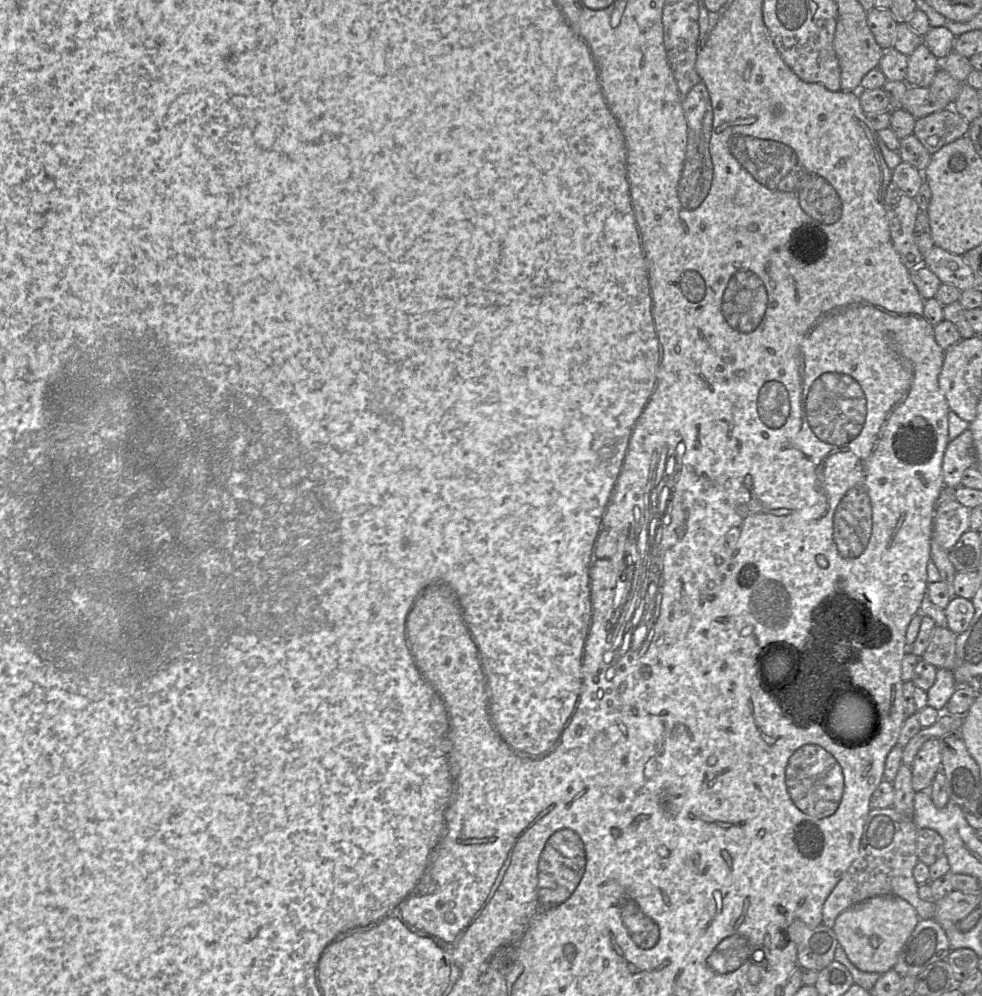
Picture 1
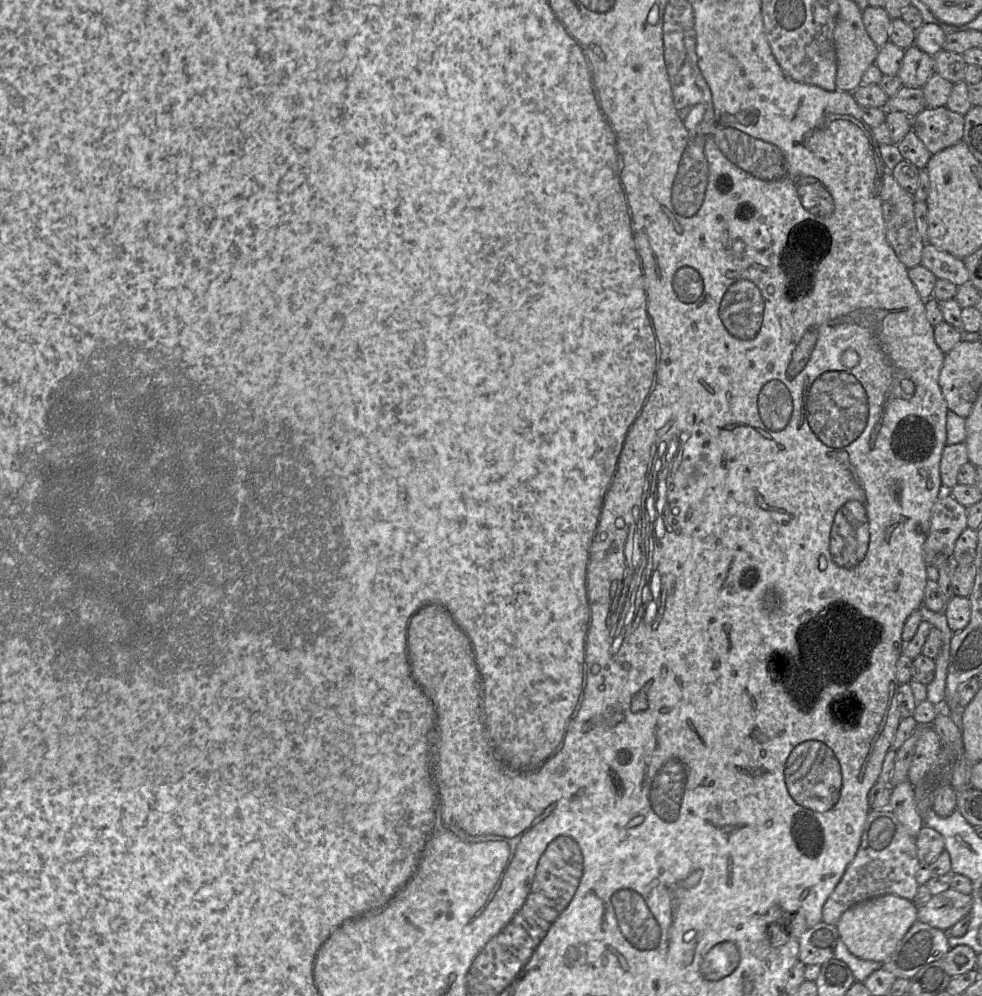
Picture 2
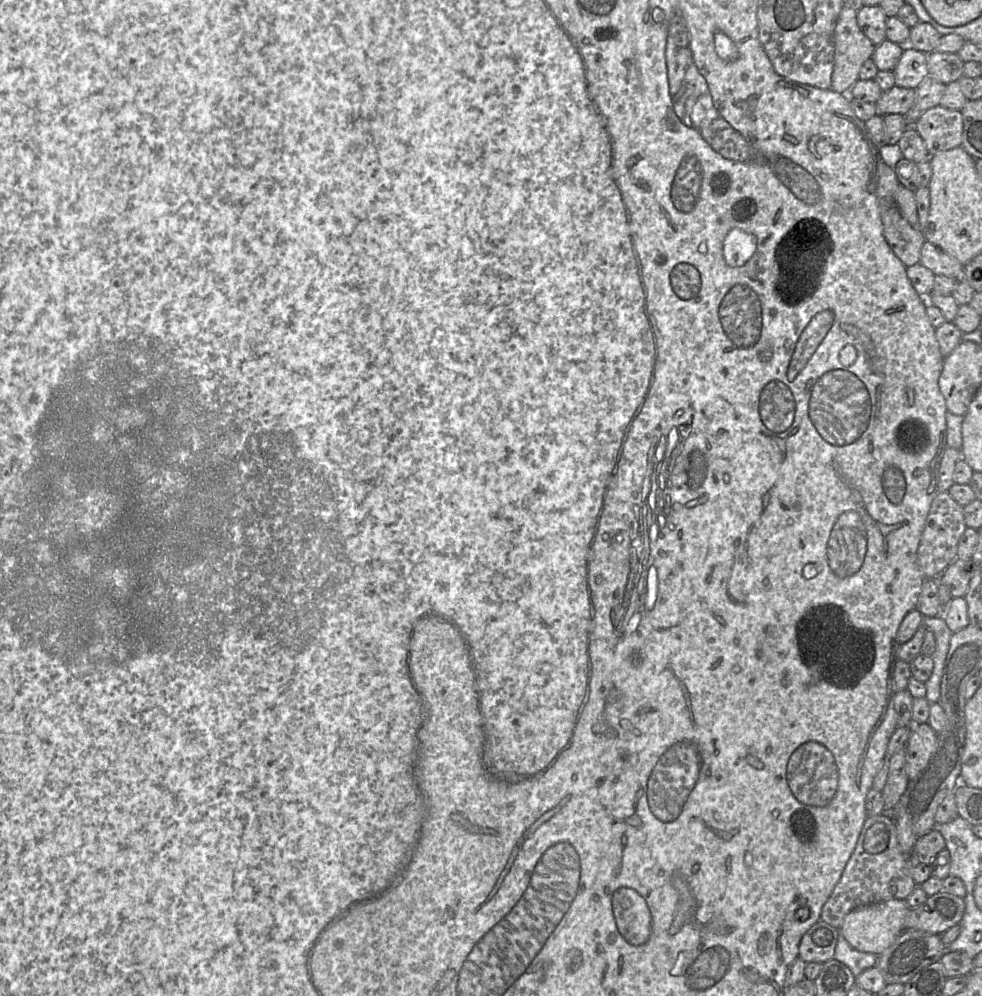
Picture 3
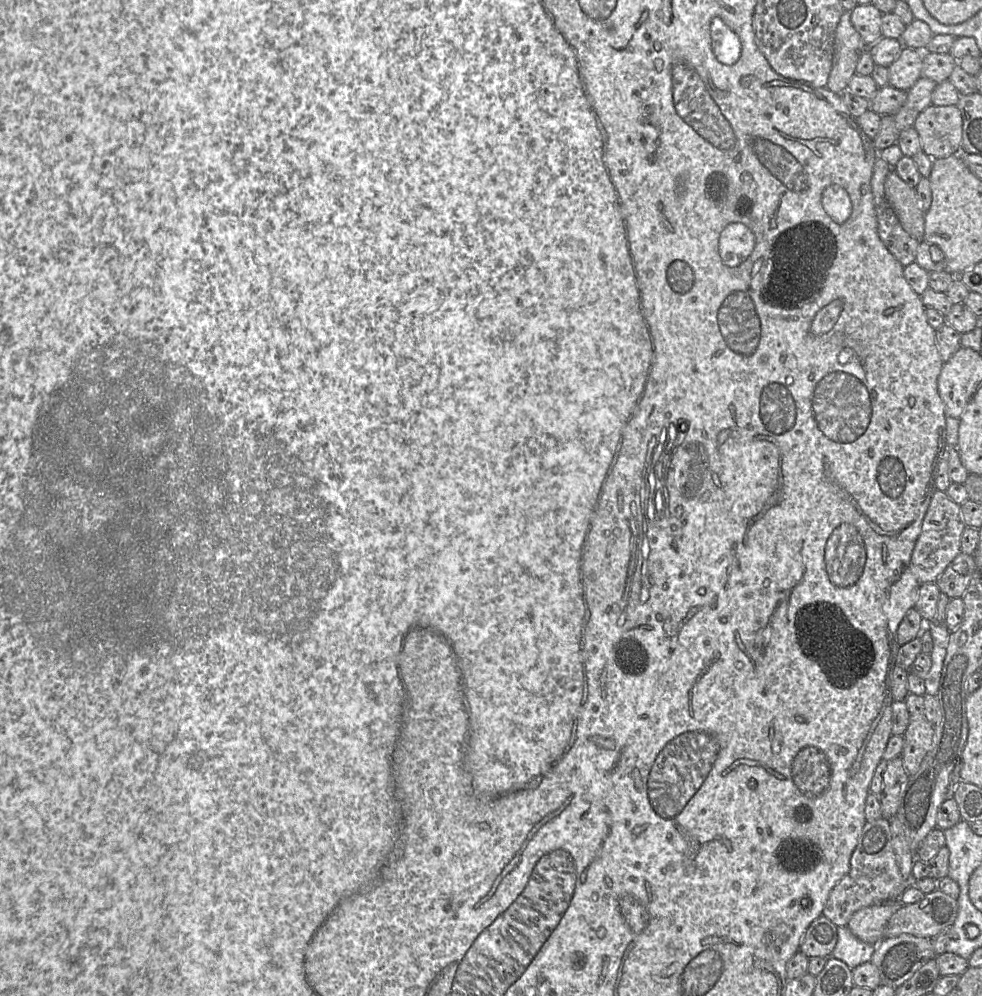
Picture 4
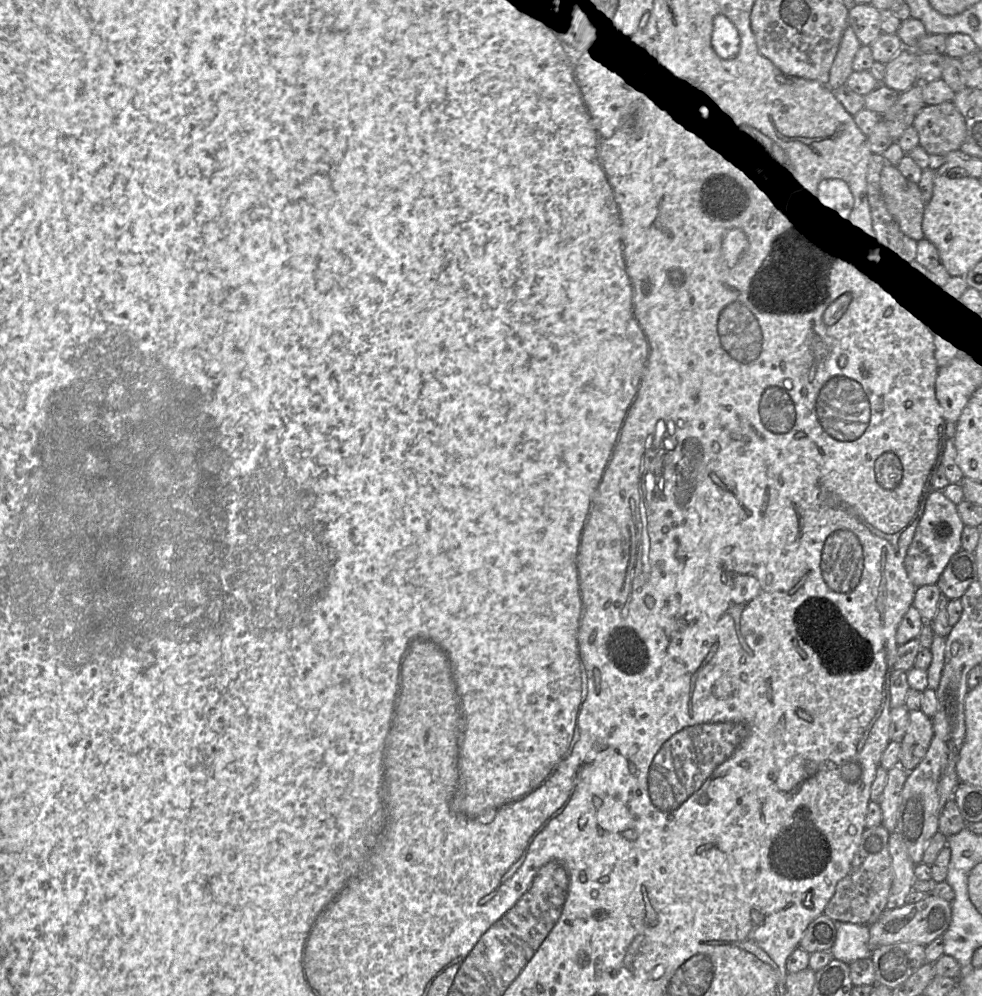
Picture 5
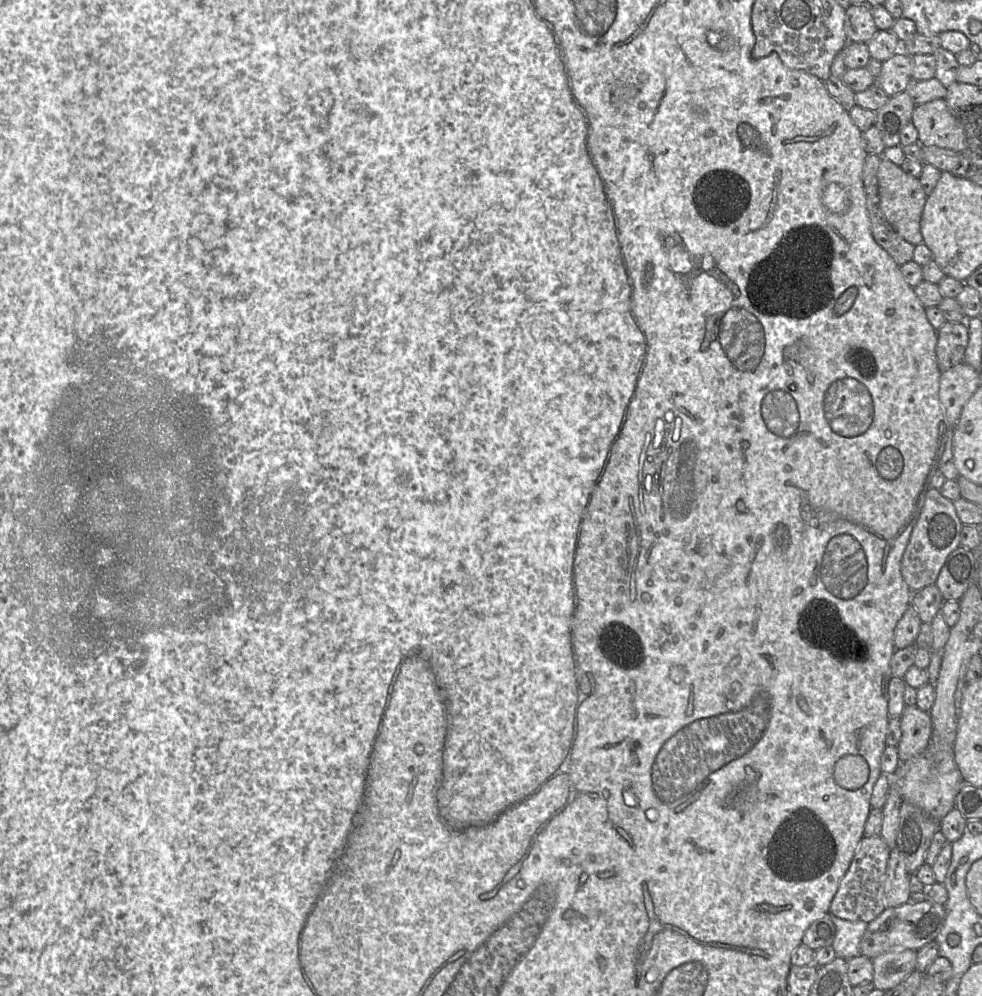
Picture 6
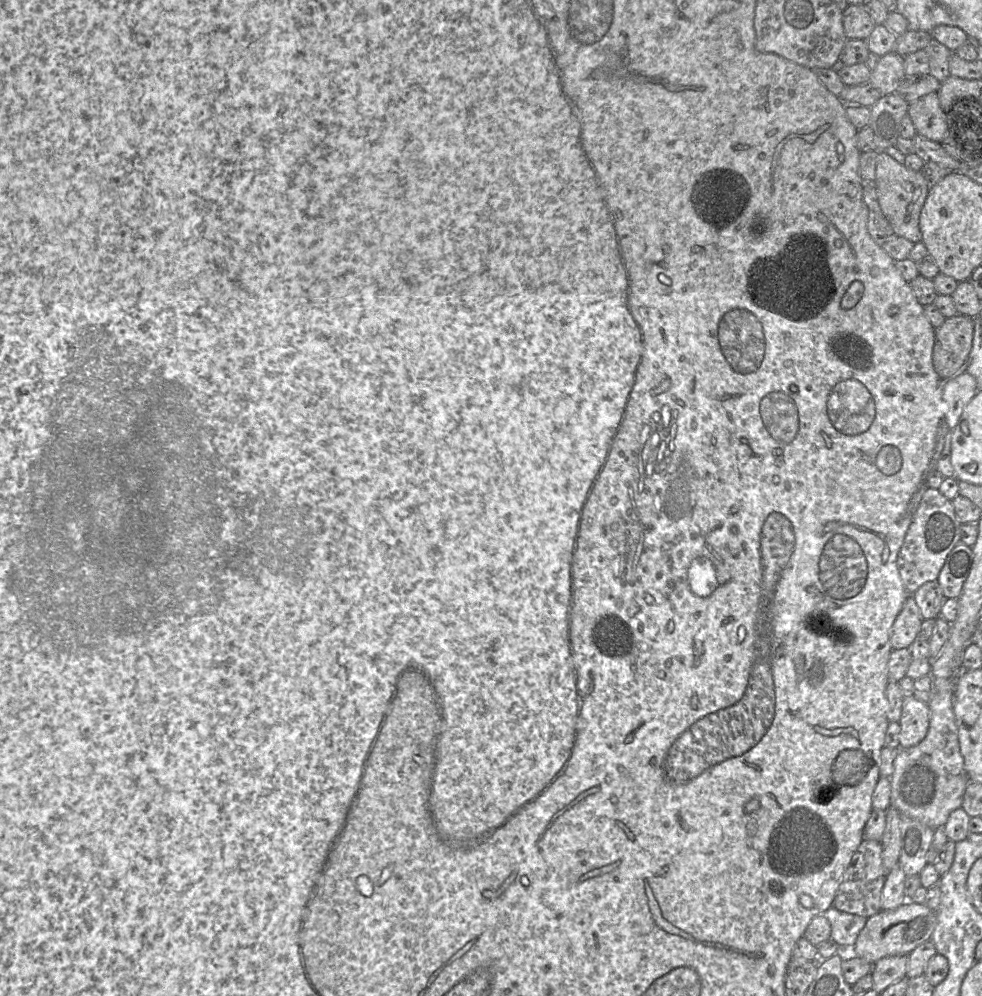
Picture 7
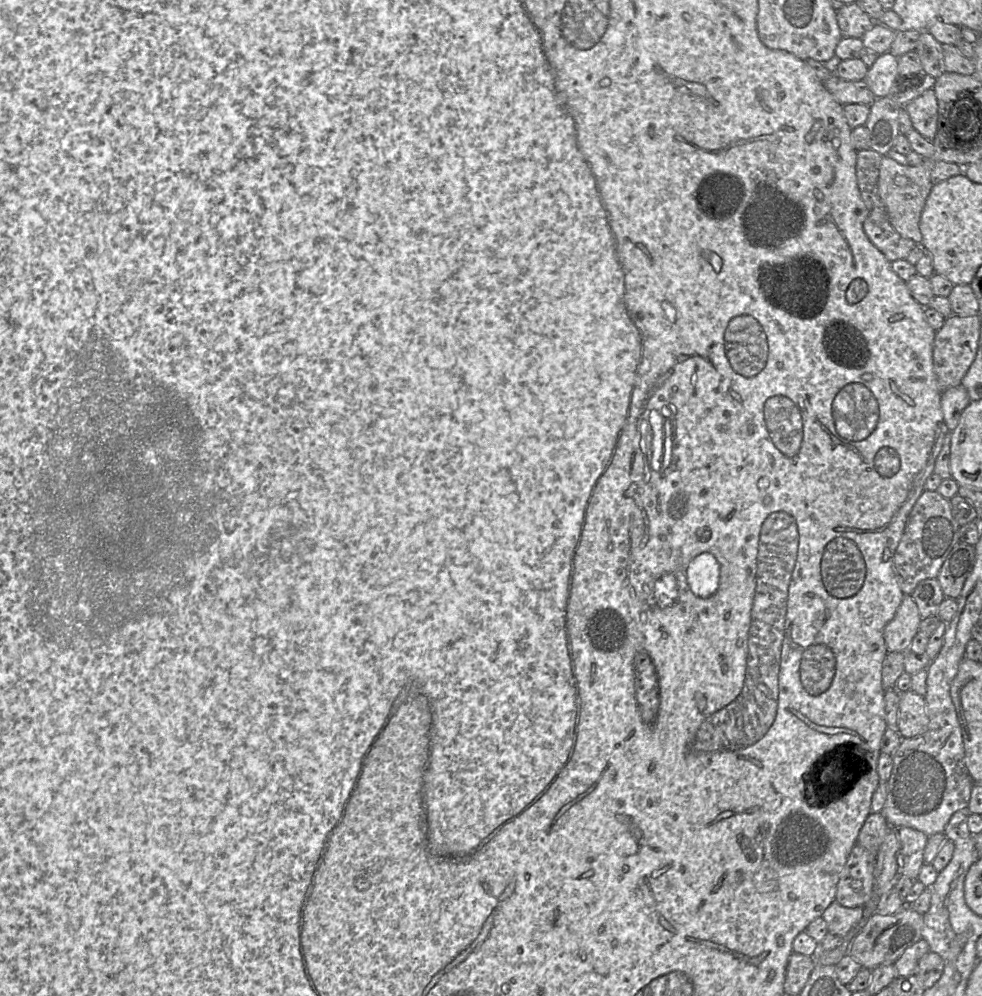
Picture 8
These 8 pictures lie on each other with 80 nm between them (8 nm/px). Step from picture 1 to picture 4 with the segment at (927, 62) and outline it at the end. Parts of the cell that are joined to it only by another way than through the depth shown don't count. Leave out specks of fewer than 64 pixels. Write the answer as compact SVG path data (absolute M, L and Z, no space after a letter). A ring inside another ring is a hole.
M903 47L888 67L889 86L908 91L922 77L923 52Z

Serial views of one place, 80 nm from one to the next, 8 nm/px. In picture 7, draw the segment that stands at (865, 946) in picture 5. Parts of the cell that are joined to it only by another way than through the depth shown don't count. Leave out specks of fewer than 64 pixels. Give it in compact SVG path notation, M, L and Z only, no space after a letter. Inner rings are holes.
M831 906L823 913L831 925L831 938L844 950L850 950L866 925L867 919L863 916L841 912Z

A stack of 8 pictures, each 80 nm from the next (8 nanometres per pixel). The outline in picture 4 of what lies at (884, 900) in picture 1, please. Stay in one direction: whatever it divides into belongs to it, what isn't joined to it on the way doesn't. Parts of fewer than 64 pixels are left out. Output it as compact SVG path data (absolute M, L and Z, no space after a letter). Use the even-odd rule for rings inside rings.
M897 900L861 908L851 916L847 927L858 939L877 945L884 938L884 930L890 917L902 905Z

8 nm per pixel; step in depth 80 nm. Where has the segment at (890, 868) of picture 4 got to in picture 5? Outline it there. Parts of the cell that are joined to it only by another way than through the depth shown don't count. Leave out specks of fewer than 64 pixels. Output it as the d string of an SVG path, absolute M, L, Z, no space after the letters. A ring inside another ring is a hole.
M883 825L865 828L849 873L837 883L835 893L823 911L833 921L871 925L887 909L893 882L889 837L890 833Z

